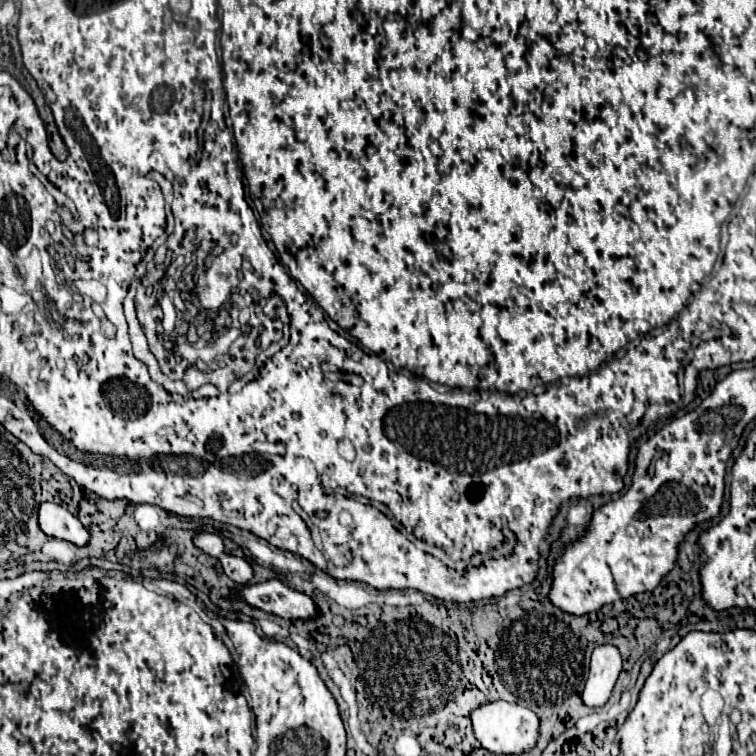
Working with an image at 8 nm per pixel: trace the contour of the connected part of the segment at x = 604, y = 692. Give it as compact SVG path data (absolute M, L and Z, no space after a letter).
M601 645L591 655L591 667L583 689L587 707L601 707L611 697L613 685L621 673L621 655L613 645Z

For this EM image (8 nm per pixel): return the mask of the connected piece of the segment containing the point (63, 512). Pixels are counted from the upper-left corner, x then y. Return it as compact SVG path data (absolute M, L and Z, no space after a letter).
M43 503L39 507L39 527L45 535L69 541L77 547L85 547L89 543L89 531L75 515L57 503Z

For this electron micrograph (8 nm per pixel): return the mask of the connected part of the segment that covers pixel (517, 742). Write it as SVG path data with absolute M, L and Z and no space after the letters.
M491 701L483 703L469 715L473 725L473 735L481 743L483 749L495 753L495 755L521 755L525 751L531 751L537 745L539 739L539 717L517 703L507 701Z

